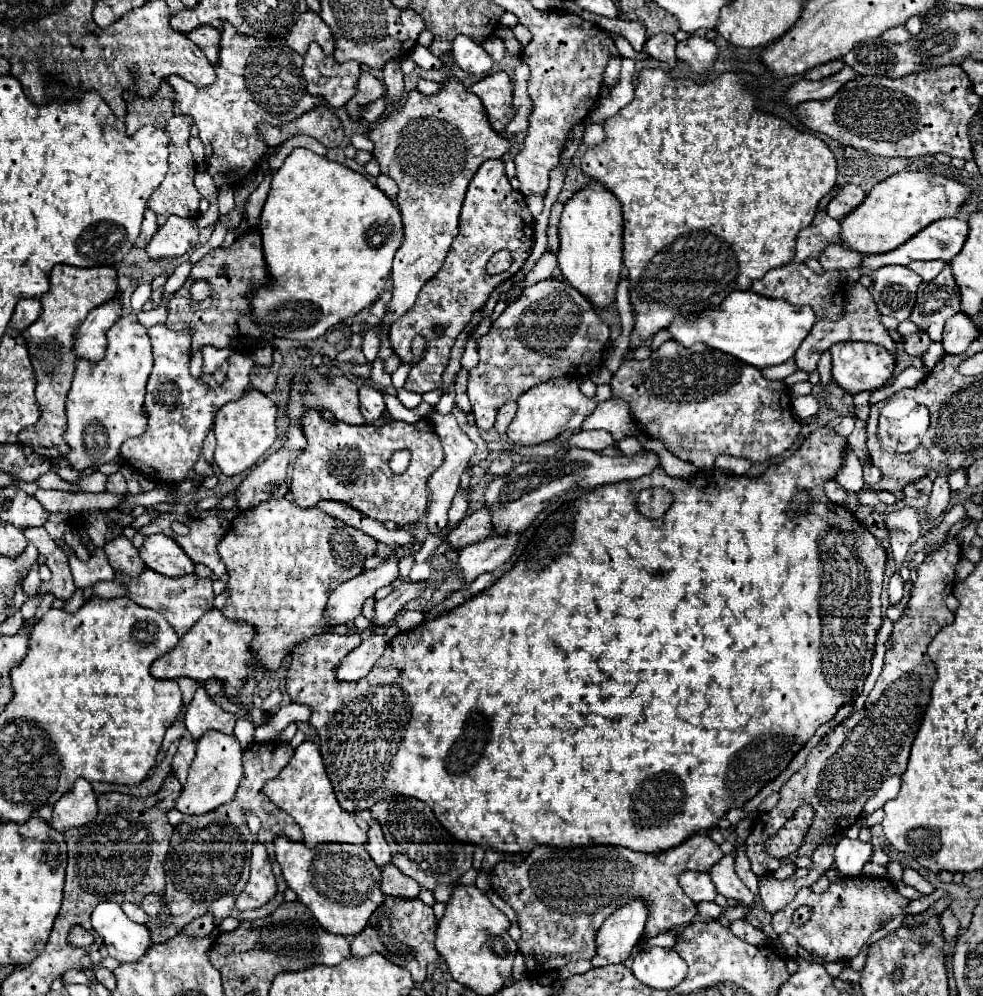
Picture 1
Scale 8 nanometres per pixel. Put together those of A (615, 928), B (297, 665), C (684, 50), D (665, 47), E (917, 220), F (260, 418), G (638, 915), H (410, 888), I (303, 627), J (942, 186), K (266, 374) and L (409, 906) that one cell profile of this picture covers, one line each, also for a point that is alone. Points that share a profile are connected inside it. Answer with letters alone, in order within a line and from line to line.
A G
B
C
D
E J
F
H
I
K
L

